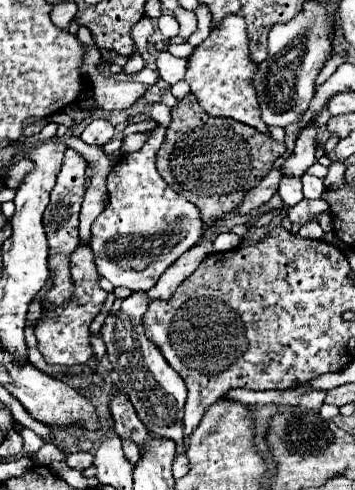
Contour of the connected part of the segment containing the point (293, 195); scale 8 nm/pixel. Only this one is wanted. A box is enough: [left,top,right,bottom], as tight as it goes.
[279,175,303,207]

